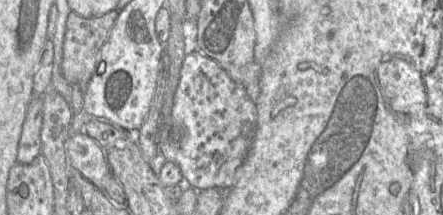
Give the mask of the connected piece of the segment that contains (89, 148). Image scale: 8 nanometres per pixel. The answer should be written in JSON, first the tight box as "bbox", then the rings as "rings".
{"bbox":[65,133,113,191],"rings":[[[78,133],[65,142],[69,164],[83,177],[104,191],[113,175],[107,162],[105,150],[89,135]]]}

